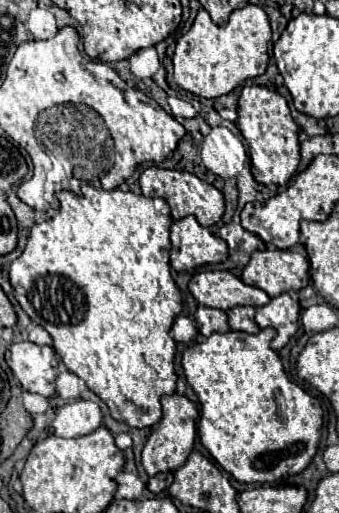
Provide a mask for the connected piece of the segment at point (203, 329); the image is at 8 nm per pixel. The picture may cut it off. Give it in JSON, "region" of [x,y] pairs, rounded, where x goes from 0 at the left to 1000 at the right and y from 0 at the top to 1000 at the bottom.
{"region":[[[587,596],[581,600],[575,628],[581,628],[581,639],[599,655],[622,655],[628,647],[670,647],[676,643],[670,612],[658,604],[617,600],[617,596]]]}

